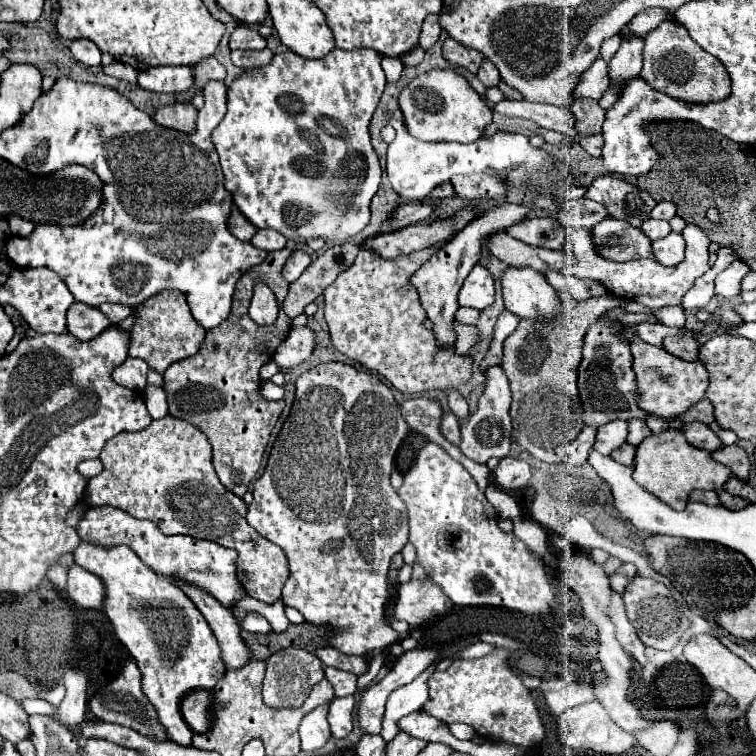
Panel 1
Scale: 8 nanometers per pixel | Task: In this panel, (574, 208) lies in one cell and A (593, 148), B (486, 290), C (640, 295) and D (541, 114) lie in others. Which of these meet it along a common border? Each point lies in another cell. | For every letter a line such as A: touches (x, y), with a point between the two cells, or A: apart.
A: apart
B: apart
C: touches (577, 227)
D: apart

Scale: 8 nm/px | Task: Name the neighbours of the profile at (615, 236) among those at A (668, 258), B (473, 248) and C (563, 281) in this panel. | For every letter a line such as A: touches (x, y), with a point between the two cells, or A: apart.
A: touches (652, 249)
B: apart
C: apart

